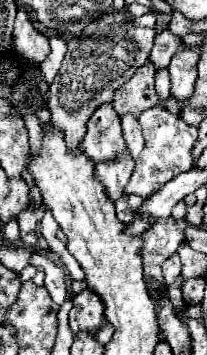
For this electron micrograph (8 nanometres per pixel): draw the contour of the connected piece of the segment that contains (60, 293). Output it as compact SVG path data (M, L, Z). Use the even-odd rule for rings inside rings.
M35 253L29 263L45 271L45 287L47 287L51 299L53 299L57 305L63 305L63 301L67 299L67 285L65 285L65 279L67 279L67 277L65 277L63 267L59 267L59 265L55 265L53 261L41 257L39 253Z

